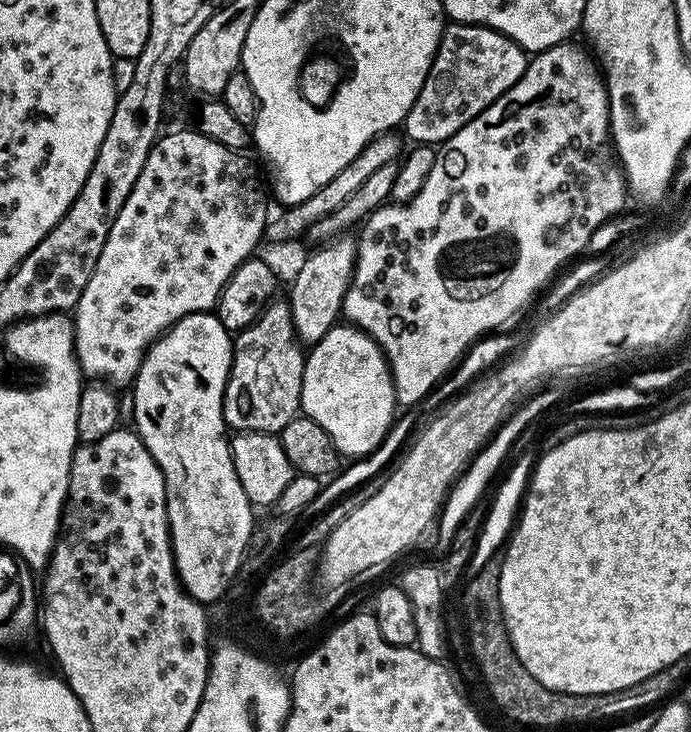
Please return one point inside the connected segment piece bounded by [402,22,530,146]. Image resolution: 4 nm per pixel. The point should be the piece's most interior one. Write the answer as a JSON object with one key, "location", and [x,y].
{"location":[474,65]}

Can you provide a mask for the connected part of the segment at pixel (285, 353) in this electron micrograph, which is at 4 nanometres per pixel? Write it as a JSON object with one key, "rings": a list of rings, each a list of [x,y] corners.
{"rings":[[[273,299],[253,324],[234,336],[232,369],[224,391],[224,423],[236,432],[279,434],[301,411],[306,352],[292,321],[291,303],[280,299]]]}

